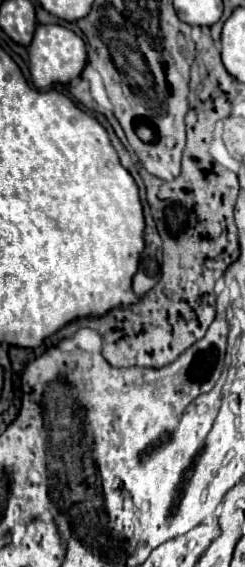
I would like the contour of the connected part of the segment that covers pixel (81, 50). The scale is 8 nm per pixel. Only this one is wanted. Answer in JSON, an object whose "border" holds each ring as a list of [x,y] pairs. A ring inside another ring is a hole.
{"border":[[[59,24],[37,26],[33,42],[29,46],[29,72],[35,88],[47,88],[51,84],[67,84],[69,80],[81,74],[85,62],[87,62],[85,42],[73,30],[63,28]]]}

